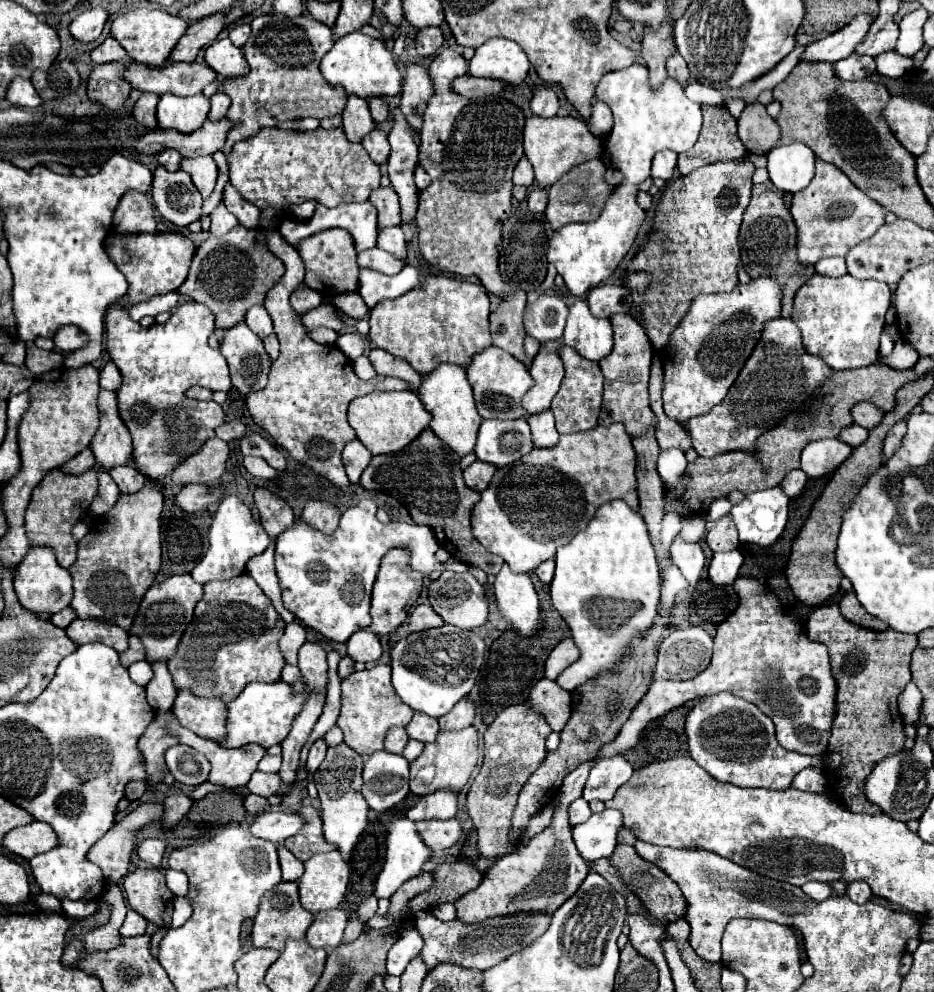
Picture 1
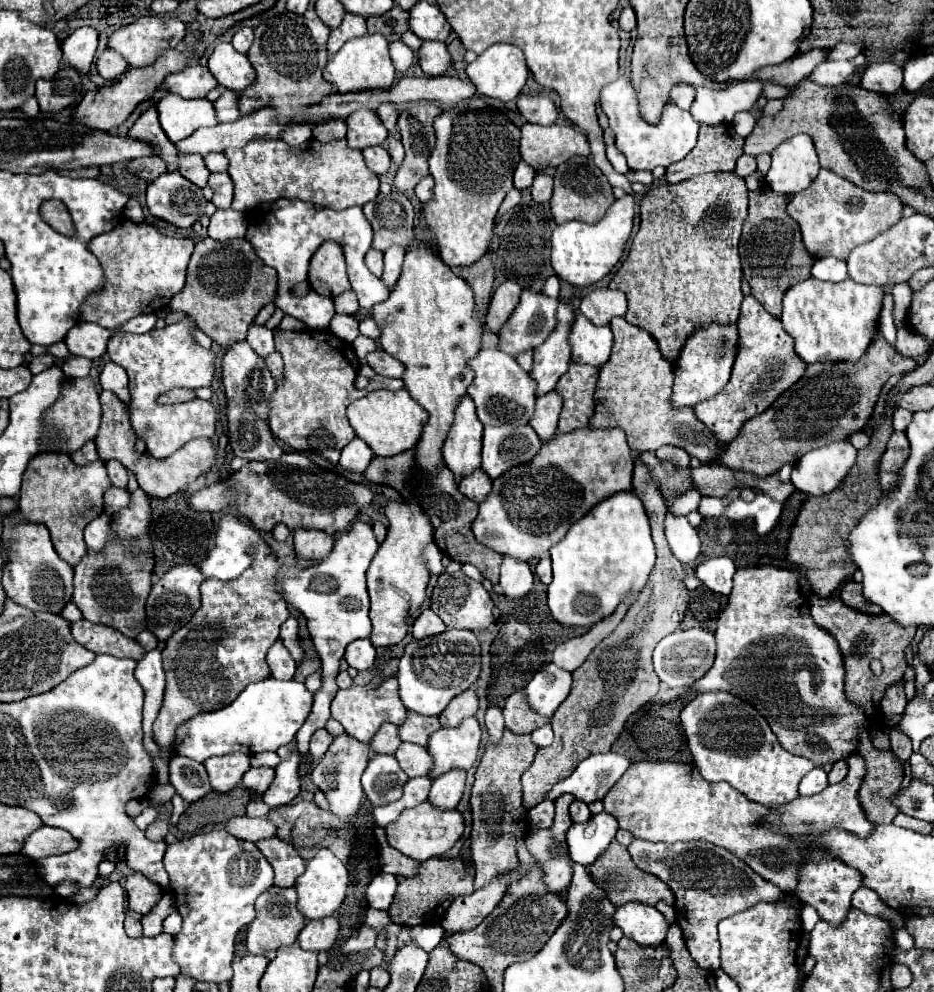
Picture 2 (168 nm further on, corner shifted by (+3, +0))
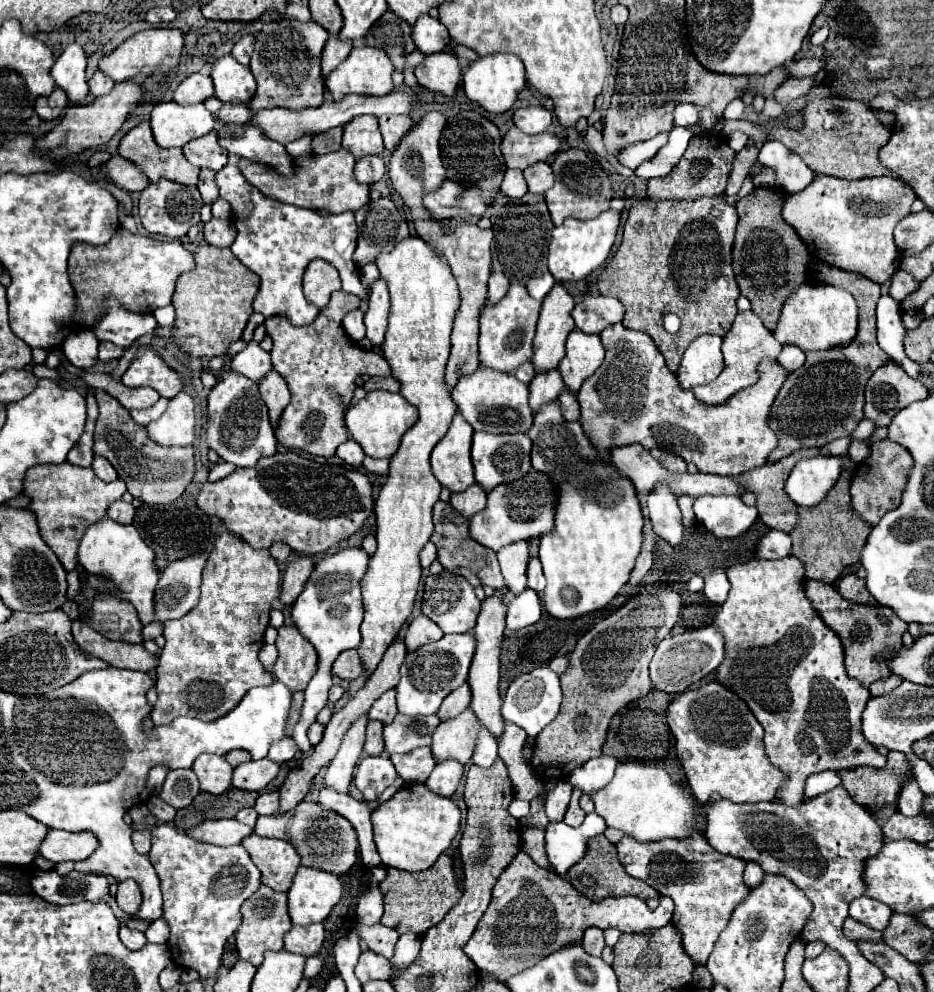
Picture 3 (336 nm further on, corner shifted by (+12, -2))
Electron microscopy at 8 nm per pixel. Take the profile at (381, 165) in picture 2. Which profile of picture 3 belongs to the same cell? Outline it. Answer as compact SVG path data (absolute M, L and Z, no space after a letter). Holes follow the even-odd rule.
M368 155L368 157L362 157L360 161L356 161L356 169L354 169L354 175L356 175L356 181L358 183L364 183L364 185L374 185L376 181L382 179L382 175L386 173L386 165L380 157L376 155Z

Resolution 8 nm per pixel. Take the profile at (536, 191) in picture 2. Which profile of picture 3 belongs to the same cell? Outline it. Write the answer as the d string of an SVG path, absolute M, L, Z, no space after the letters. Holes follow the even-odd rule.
M540 161L540 163L534 163L532 167L528 167L524 171L524 177L526 177L530 193L546 193L554 185L552 167L546 161Z

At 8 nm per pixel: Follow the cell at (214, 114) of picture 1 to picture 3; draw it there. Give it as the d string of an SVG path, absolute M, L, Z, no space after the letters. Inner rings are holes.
M226 103L218 113L216 117L222 121L222 123L248 123L252 119L252 113L248 109L248 105L232 105L232 103Z

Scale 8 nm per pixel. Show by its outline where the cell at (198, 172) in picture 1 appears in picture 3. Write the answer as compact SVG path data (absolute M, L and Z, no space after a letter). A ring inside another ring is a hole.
M140 123L132 131L128 131L120 141L118 153L138 165L150 183L170 179L180 185L196 185L198 181L200 169L188 163L182 149L166 151L156 145L148 123Z

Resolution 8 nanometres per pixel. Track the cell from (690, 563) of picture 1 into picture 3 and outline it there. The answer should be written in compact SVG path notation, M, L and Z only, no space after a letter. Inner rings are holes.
M658 483L648 497L646 497L646 507L648 507L648 519L654 525L654 531L658 537L668 541L672 547L678 547L682 543L682 513L676 501L676 495L668 491L666 483Z

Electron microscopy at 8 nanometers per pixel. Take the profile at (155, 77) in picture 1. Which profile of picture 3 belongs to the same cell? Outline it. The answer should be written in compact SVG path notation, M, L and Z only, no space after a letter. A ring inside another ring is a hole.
M194 73L186 77L178 89L174 91L174 101L180 105L192 105L192 103L202 103L214 95L214 85L212 79L200 73Z

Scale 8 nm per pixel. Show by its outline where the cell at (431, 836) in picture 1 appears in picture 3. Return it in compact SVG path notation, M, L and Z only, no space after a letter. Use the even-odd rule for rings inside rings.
M404 783L400 791L376 807L372 825L382 863L386 867L416 873L432 867L432 863L436 863L436 859L450 847L460 829L460 809L452 799L428 791L422 783Z

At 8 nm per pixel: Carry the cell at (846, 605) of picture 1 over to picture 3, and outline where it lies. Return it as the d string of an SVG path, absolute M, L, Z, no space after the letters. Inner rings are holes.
M856 573L844 575L838 581L838 591L844 599L848 599L852 603L876 603L876 599L872 599L872 595L868 593L864 579L860 579Z

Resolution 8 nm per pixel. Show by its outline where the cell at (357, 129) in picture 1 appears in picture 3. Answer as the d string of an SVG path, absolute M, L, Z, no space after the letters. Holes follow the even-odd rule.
M362 115L346 123L342 147L348 149L356 161L366 155L380 155L384 151L384 143L378 129L378 119L374 115Z

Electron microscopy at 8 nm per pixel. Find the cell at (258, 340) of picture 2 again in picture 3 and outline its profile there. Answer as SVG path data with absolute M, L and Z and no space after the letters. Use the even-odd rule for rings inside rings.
M250 341L248 347L230 361L230 369L258 383L264 375L268 375L268 371L272 371L270 353L266 353L256 341Z

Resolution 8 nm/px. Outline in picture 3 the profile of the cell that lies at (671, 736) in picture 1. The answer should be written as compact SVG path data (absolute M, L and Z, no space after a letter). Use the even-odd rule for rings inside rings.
M652 689L646 697L640 697L638 701L632 701L626 707L622 707L612 717L608 737L606 737L602 751L606 755L616 757L618 761L640 761L644 765L664 767L668 771L668 775L672 775L672 779L676 783L680 783L682 787L686 787L686 791L690 793L688 781L684 779L684 771L674 753L674 745L672 745L670 731L666 725L666 707L668 705L670 705L670 695L664 691L658 691L658 689Z

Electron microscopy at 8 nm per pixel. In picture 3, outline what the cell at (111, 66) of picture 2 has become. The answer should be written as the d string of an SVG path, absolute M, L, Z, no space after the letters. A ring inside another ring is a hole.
M100 71L94 73L94 77L88 81L88 85L90 85L90 93L92 93L94 97L106 95L106 93L112 91L112 87L114 87L114 83L112 83L104 73L100 73Z

